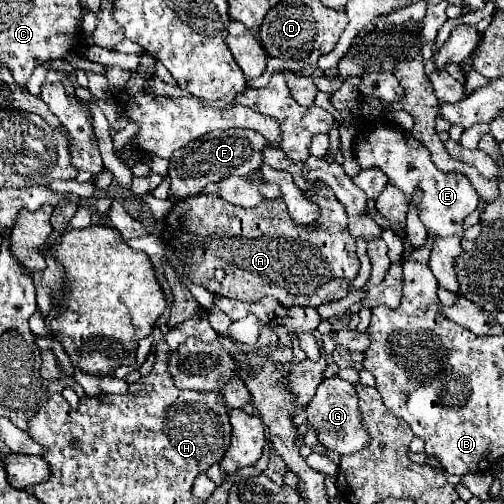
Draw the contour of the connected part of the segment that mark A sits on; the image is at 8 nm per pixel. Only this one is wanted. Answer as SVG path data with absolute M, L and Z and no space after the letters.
M326 186L318 192L306 192L314 202L320 204L320 228L298 226L288 210L286 204L280 202L262 202L256 208L240 208L222 202L222 198L214 194L198 194L192 198L176 200L172 212L166 216L166 232L170 238L178 242L176 254L188 252L192 264L184 264L186 276L208 288L216 296L226 296L242 302L258 302L258 298L274 298L282 306L310 306L316 308L326 302L342 300L348 290L350 282L358 276L360 260L356 258L356 240L348 232L348 216L344 206L334 198L332 190Z

